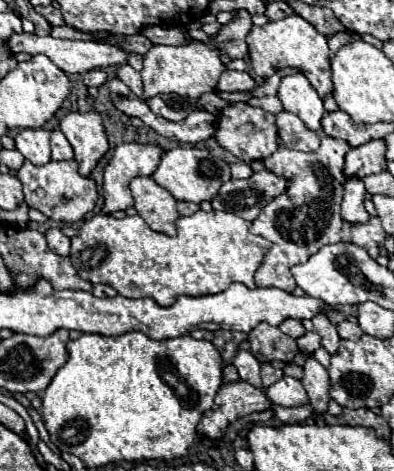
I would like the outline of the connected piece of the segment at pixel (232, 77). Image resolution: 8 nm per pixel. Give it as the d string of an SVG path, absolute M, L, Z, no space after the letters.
M225 70L219 78L217 90L219 92L233 92L233 90L255 90L257 82L249 72L235 72L235 70Z

